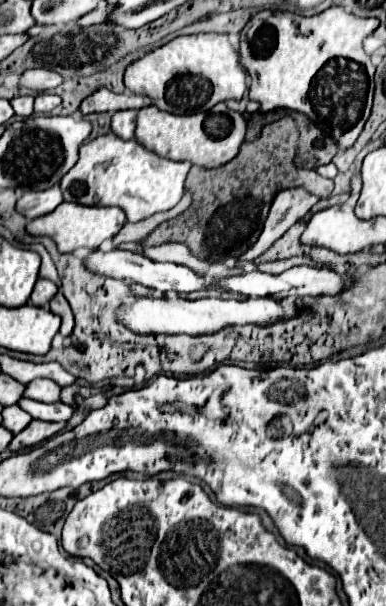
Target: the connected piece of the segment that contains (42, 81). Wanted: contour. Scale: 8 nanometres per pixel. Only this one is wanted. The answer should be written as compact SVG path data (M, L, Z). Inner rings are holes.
M35 68L35 70L27 70L23 74L21 86L45 92L45 90L53 90L53 88L61 86L63 80L65 78L61 74L57 74L57 72L51 72L51 70L45 70L45 68Z

